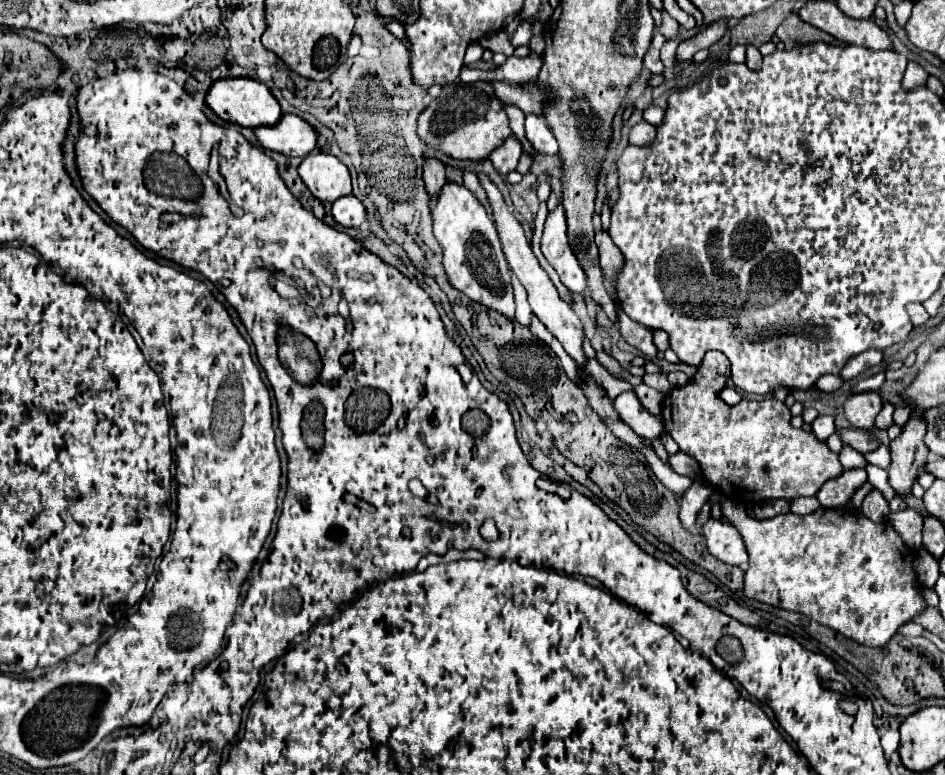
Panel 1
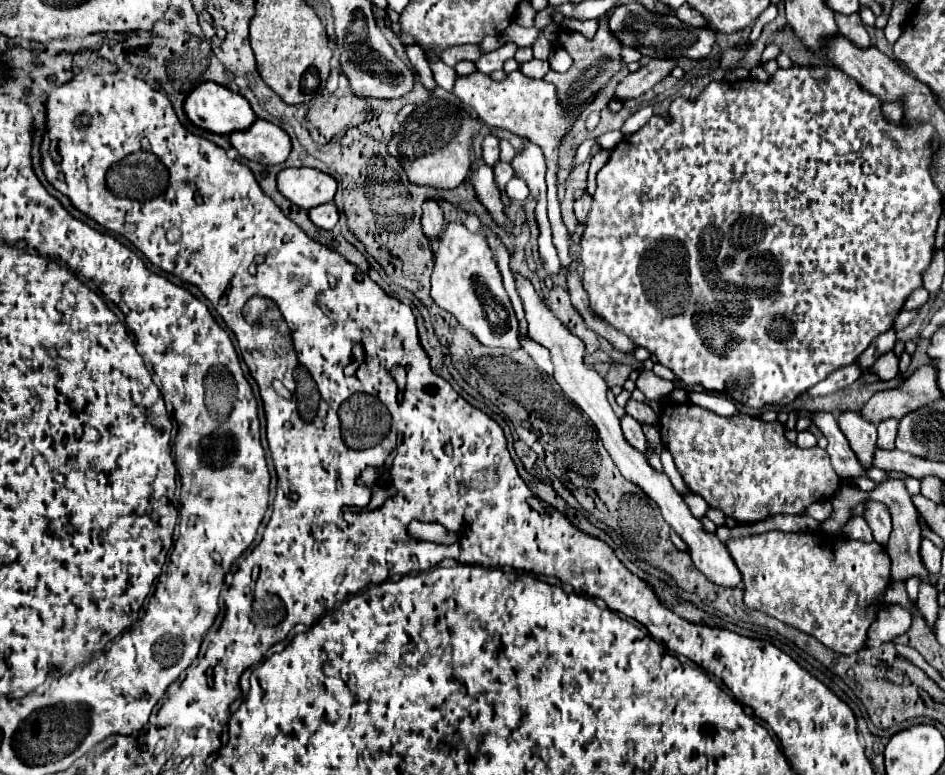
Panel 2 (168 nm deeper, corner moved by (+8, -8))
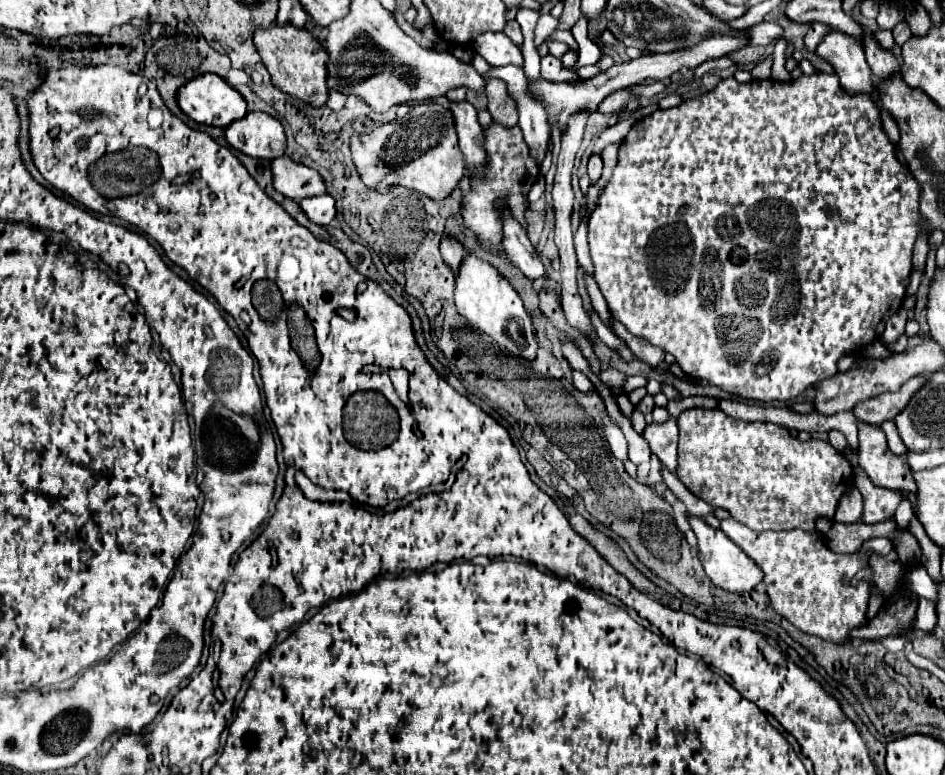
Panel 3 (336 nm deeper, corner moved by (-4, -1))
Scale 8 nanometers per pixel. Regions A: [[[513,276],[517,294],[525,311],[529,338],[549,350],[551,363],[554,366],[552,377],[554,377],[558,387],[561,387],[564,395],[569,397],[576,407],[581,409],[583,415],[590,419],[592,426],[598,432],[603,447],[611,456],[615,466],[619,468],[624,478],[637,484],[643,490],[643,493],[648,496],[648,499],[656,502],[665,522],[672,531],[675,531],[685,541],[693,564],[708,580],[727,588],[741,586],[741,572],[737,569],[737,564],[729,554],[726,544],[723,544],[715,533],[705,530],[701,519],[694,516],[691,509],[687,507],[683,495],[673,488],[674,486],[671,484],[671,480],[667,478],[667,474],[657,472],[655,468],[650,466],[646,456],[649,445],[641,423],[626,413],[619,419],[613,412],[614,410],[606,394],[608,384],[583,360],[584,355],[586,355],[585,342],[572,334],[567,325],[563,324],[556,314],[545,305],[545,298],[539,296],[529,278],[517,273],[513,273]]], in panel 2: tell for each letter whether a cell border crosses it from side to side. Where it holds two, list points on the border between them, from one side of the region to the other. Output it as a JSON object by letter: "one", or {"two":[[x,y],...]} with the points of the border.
{"A":{"two":[[620,419],[619,425],[624,438],[633,447],[645,453]]}}

